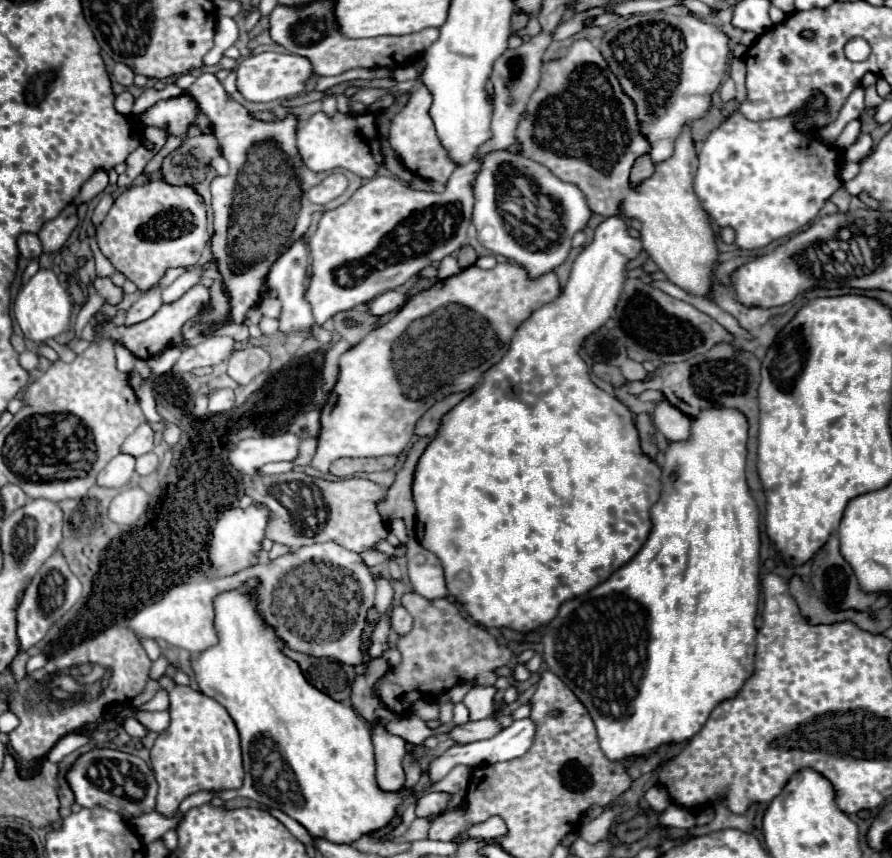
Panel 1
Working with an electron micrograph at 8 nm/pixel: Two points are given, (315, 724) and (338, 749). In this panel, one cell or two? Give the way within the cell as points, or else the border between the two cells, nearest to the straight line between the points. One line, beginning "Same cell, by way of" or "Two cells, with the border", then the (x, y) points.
Same cell, by way of (330, 734)

